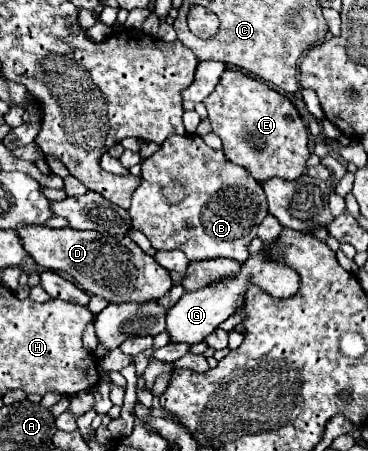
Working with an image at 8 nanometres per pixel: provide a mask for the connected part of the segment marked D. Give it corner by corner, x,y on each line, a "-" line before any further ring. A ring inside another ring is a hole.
20,224
16,234
38,266
70,274
90,296
96,294
108,302
160,300
172,288
170,274
128,236
104,236
104,232
82,232
74,228
54,230
42,224

